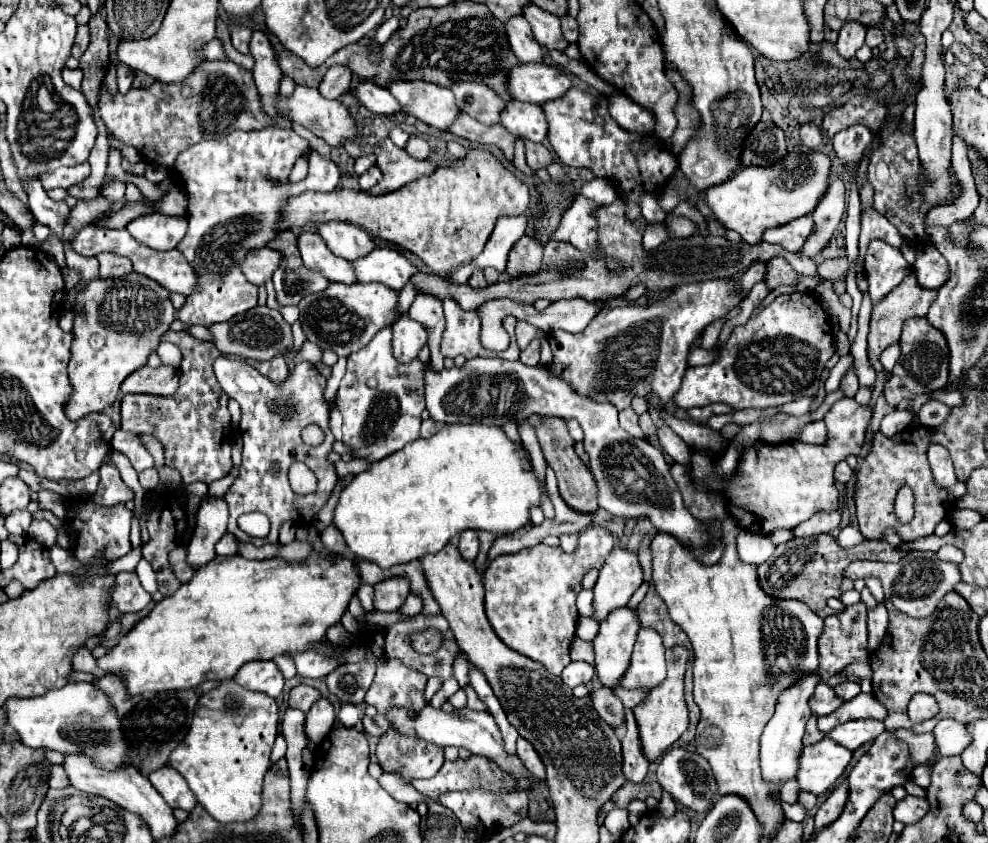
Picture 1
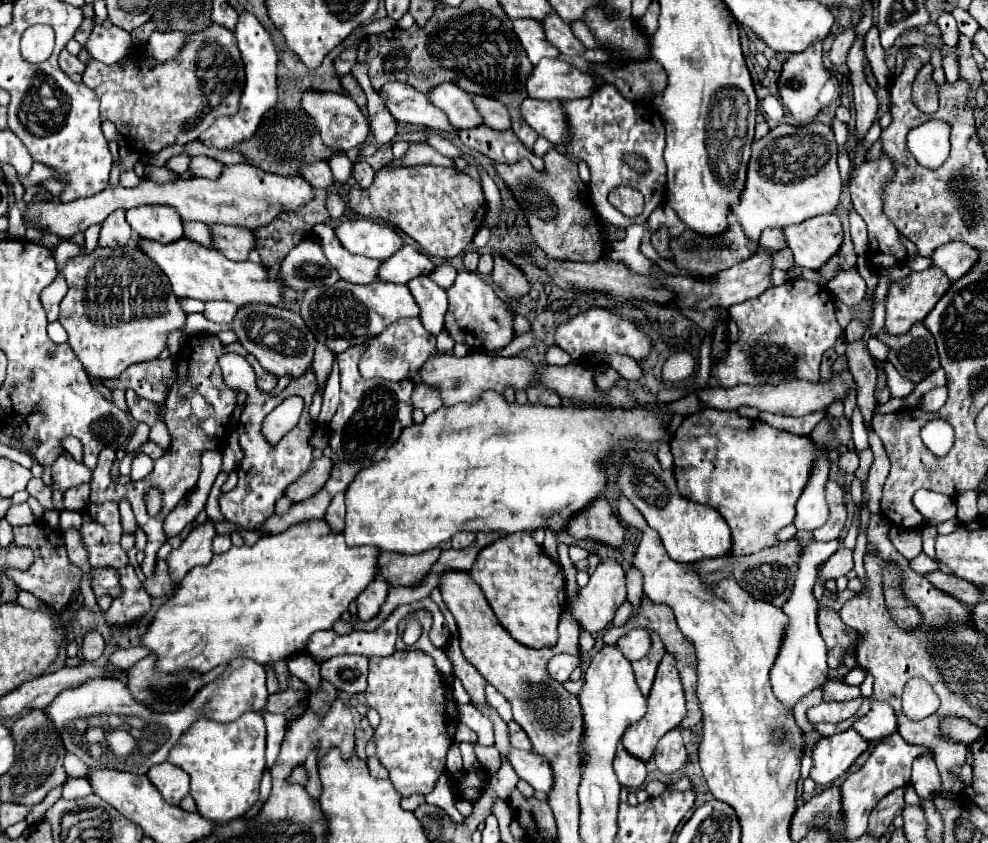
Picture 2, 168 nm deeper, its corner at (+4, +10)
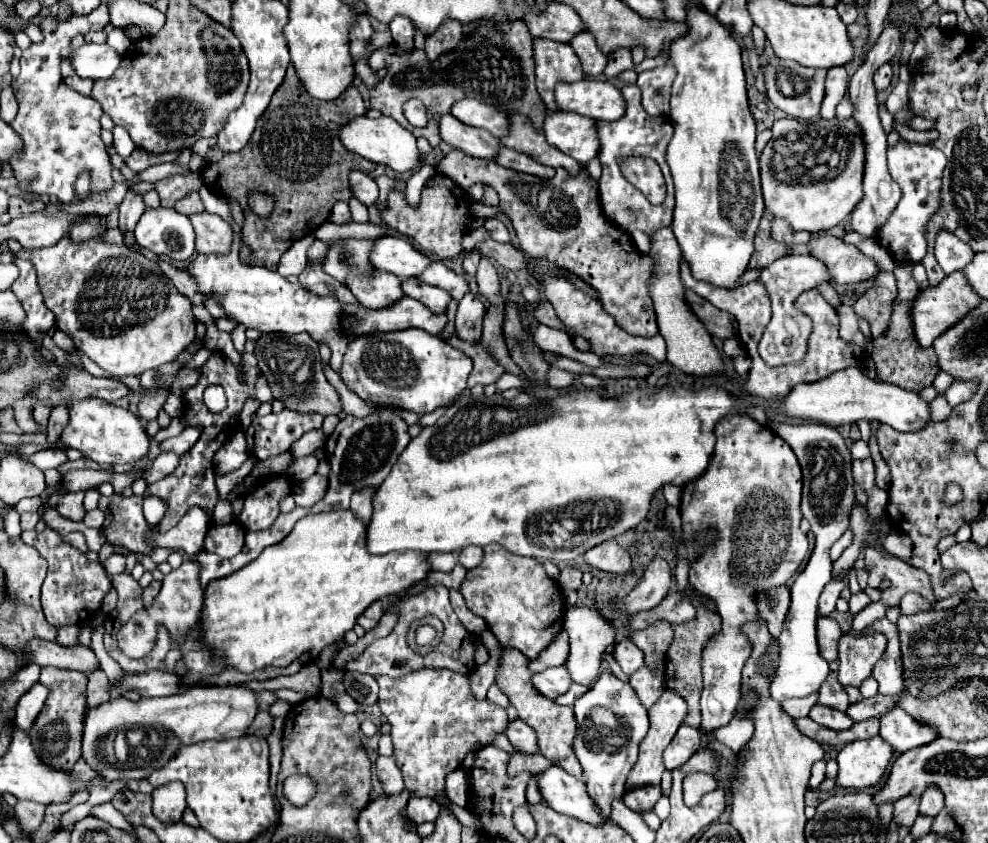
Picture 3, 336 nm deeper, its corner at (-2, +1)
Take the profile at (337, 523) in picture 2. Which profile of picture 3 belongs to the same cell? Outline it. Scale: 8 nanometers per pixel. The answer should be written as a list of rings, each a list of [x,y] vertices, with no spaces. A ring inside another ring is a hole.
[[[363,487],[361,491],[355,491],[355,495],[351,497],[351,511],[365,523],[373,515],[373,495],[375,495],[375,491],[377,491],[377,487]]]

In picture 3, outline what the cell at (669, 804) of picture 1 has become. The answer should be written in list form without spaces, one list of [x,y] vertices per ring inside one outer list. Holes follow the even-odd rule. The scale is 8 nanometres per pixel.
[[[697,773],[697,775],[689,775],[683,781],[683,791],[685,791],[685,803],[687,805],[695,805],[707,791],[717,789],[717,779],[705,773]]]

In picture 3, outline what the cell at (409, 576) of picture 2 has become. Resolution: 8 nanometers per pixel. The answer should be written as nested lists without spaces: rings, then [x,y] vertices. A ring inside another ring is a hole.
[[[441,553],[441,555],[427,555],[429,565],[433,571],[451,571],[457,565],[457,557],[453,553]]]

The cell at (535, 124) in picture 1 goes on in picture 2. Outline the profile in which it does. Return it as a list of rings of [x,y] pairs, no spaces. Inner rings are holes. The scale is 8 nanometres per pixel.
[[[525,98],[521,104],[521,118],[555,146],[561,146],[567,140],[567,118],[559,102]]]

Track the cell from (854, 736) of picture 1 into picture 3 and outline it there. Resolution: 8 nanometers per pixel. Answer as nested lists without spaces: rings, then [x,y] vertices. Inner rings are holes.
[[[891,709],[887,715],[881,717],[881,731],[879,735],[893,745],[895,751],[905,753],[913,747],[921,747],[931,743],[937,735],[937,727],[915,721],[903,709]]]

